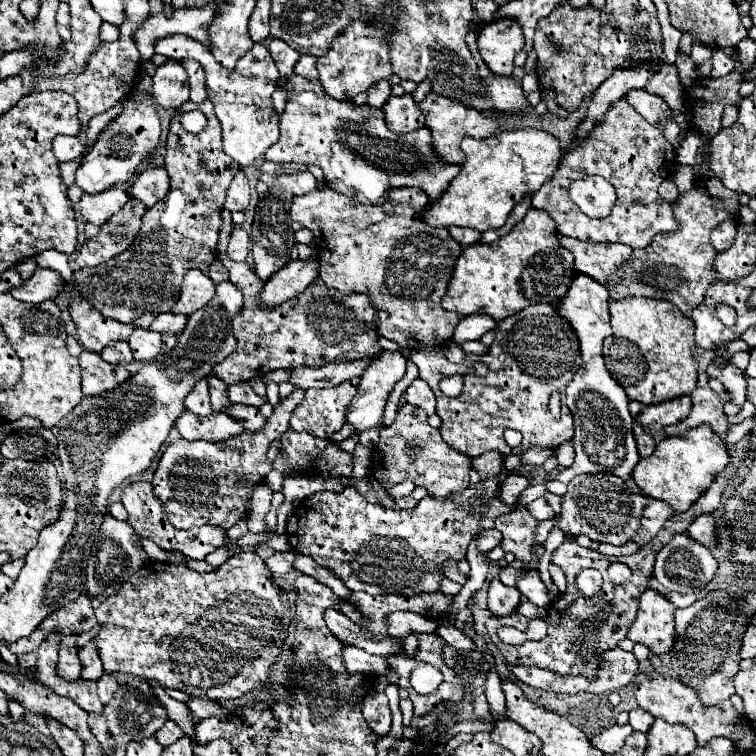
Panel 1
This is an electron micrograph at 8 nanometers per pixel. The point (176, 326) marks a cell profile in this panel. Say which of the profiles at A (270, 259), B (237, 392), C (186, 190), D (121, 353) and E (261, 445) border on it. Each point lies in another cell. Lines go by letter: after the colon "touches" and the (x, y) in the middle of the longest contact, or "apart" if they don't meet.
A: apart
B: apart
C: touches (163, 312)
D: apart
E: apart

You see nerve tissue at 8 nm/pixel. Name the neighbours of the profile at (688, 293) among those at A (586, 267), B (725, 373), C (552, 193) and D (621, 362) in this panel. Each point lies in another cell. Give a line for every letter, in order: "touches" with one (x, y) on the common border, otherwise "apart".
A: touches (619, 266)
B: apart
C: touches (663, 231)
D: touches (654, 298)

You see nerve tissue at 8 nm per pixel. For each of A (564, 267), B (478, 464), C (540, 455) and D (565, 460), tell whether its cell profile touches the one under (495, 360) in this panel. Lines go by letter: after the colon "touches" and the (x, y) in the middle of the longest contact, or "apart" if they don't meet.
A: touches (525, 308)
B: touches (488, 451)
C: touches (536, 446)
D: touches (563, 444)

